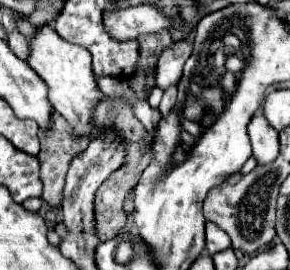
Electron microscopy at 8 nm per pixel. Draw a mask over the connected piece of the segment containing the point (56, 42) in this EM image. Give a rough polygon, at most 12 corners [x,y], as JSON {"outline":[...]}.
{"outline":[[16,24],[26,62],[76,134],[92,130],[102,98],[90,52],[50,24]]}

